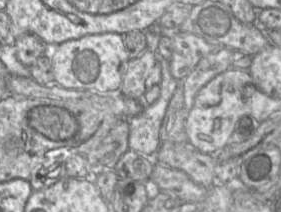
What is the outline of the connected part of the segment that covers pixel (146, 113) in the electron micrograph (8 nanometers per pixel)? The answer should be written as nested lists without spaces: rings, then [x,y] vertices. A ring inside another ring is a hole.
[[[145,31],[147,49],[156,57],[161,66],[161,81],[159,87],[161,93],[159,98],[151,105],[146,104],[144,98],[138,100],[145,106],[144,110],[129,118],[129,140],[128,147],[143,156],[155,157],[160,145],[160,128],[166,109],[176,90],[178,83],[170,72],[169,61],[165,60],[158,50],[161,35]]]

